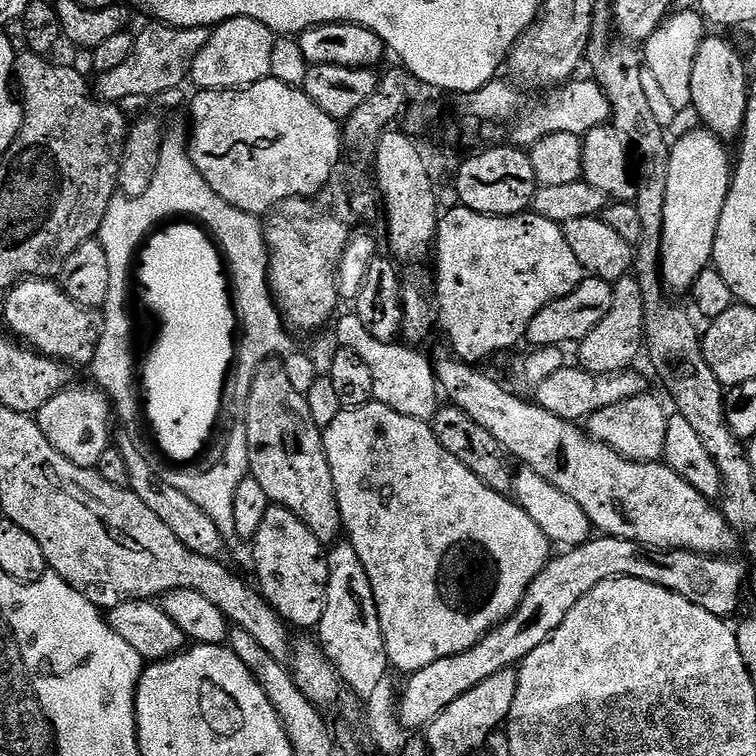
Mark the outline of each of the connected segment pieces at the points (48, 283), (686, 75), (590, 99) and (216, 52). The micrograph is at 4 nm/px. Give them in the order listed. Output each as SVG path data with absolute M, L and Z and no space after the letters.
M55 279L21 280L8 289L3 300L3 327L17 341L23 342L41 356L51 356L53 360L69 366L91 365L100 341L101 321L93 309L78 306L78 302L71 300Z
M679 9L671 13L660 28L644 42L642 60L645 69L654 74L660 83L670 106L678 112L687 111L691 107L690 98L691 71L694 59L698 54L698 46L706 35L706 21L697 9Z
M573 78L568 83L559 85L547 95L549 97L546 100L534 105L525 116L517 115L511 125L511 128L513 127L511 143L515 147L528 150L550 134L574 134L582 138L590 130L605 127L612 119L610 104L606 102L606 94L595 80L580 79Z
M245 16L230 18L226 22L215 25L209 31L206 46L202 46L202 54L198 54L198 58L194 58L190 77L191 83L196 83L197 89L206 92L224 92L227 88L249 88L254 82L269 79L272 74L270 57L274 51L274 42L277 38L277 33L272 32L266 26L262 26L262 22Z

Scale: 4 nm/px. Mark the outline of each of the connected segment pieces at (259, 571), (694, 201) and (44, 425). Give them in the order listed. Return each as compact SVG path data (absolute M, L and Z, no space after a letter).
M279 506L265 507L264 517L251 544L256 576L260 579L260 595L293 629L319 629L328 593L325 545L320 544L314 534L310 534L307 526L294 513Z
M696 126L677 144L671 145L670 178L666 178L666 214L662 218L662 258L660 274L664 278L665 289L687 293L695 280L712 263L714 238L718 234L718 222L722 218L722 206L728 197L734 171L733 157L728 157L729 148L725 141L717 138L703 126Z
M69 386L64 391L54 394L54 398L50 398L50 402L46 402L46 406L42 406L39 412L35 413L38 426L42 434L46 434L50 446L54 446L54 450L58 450L62 458L70 458L74 466L83 468L95 468L102 454L106 454L114 436L114 408L108 394L99 387L91 387Z

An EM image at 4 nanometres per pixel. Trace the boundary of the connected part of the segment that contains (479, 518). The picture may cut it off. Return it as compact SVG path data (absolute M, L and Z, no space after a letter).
M377 402L363 404L357 408L345 408L340 411L334 422L323 429L324 449L330 462L330 474L334 474L334 490L338 498L338 510L342 514L343 531L347 543L362 558L362 566L370 578L370 586L374 590L374 602L378 606L378 622L382 626L382 638L386 646L389 665L403 674L411 674L422 670L422 666L430 666L430 662L438 662L438 658L450 658L470 650L491 628L496 628L507 616L514 614L518 602L526 594L530 582L538 578L550 559L550 541L537 524L530 519L526 510L518 507L515 499L509 498L503 492L490 490L478 477L454 454L446 454L442 450L442 442L434 434L431 423L418 418L406 418L406 414L398 414L398 410L390 410L390 406Z

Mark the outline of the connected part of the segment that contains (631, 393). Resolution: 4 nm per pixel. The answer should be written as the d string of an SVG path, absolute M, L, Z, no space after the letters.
M568 364L557 373L550 374L546 382L534 390L534 400L540 408L554 414L555 417L580 422L588 419L598 410L607 408L607 406L617 405L620 401L645 395L649 389L647 388L648 384L645 378L636 371L594 375L579 366L572 368L572 365Z

